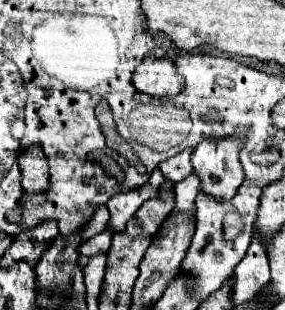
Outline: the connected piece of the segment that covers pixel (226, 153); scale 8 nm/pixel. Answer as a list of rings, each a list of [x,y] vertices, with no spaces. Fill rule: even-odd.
[[[241,139],[199,143],[191,153],[193,173],[201,179],[201,191],[215,199],[233,199],[243,183],[239,161]]]

